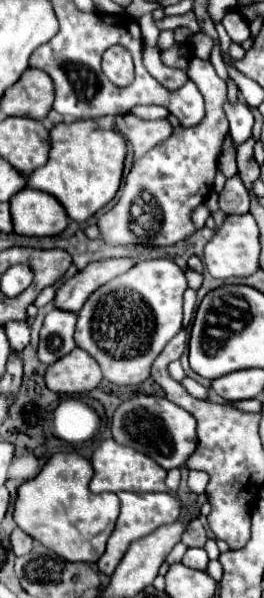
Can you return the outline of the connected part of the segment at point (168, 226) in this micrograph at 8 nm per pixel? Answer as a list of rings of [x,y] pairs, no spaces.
[[[192,57],[188,79],[196,83],[206,99],[206,117],[200,125],[176,127],[168,141],[148,151],[148,157],[144,157],[144,161],[128,173],[118,203],[98,219],[100,235],[110,245],[142,243],[160,247],[174,245],[196,233],[192,213],[212,191],[216,155],[224,135],[229,131],[229,123],[224,113],[226,83],[216,75],[214,67],[208,61]]]

